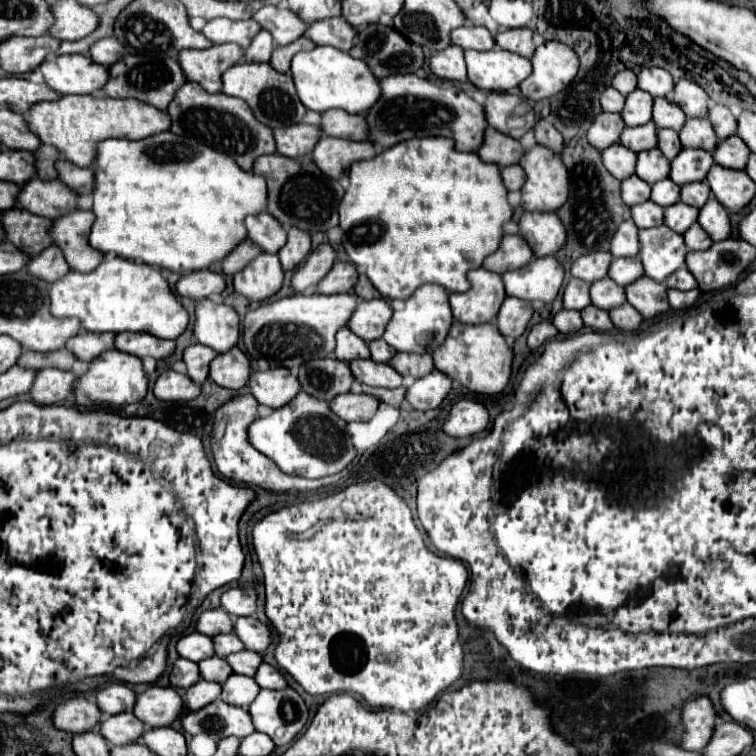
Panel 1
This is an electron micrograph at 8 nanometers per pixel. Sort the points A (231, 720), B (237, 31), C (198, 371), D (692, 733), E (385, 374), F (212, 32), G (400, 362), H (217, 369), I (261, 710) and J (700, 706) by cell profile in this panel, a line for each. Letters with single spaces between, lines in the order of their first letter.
A
B F
C
D J
E
G
H
I

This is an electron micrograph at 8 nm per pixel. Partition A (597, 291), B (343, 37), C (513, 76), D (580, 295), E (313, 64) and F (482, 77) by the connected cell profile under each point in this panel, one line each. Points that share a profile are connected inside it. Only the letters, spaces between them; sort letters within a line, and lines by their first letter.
A
B
C F
D
E

